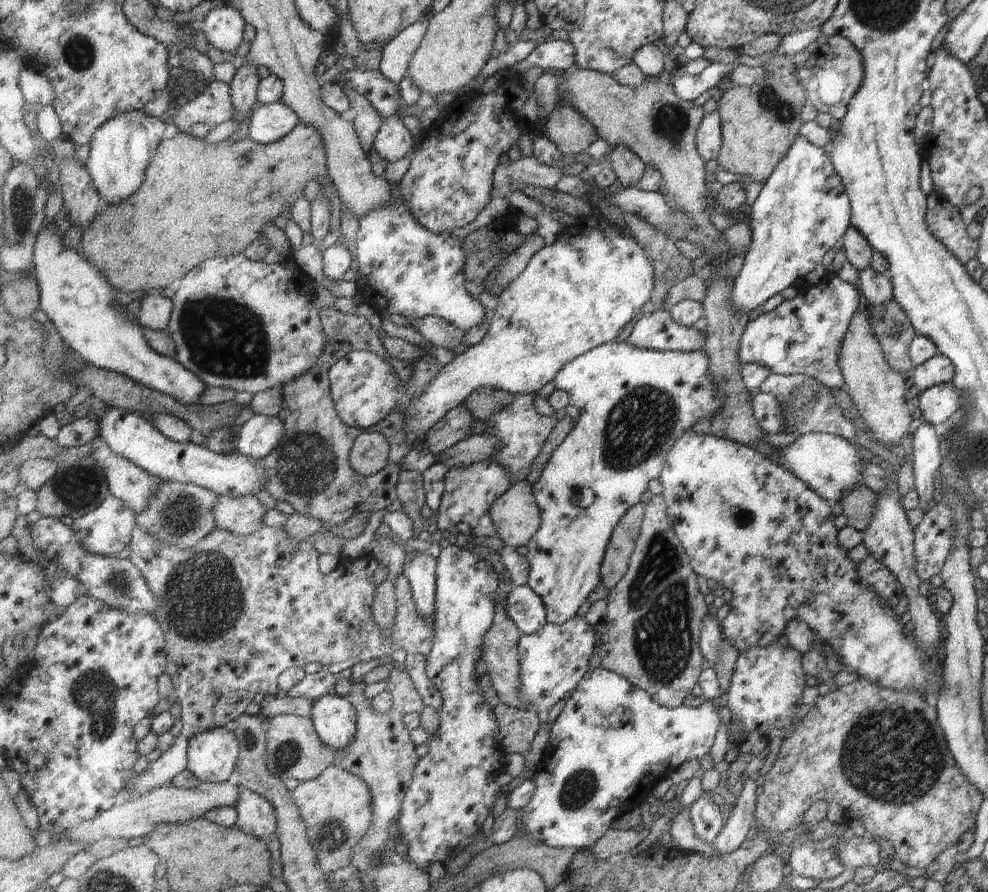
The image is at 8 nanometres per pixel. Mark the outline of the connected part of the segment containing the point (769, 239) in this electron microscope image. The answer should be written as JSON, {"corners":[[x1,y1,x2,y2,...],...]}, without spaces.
{"corners":[[797,135,791,142,785,156,779,160,773,172,764,181,757,198,753,204,745,206,749,213,751,224,750,243,743,257,743,266,733,280,731,288,731,306,737,312,749,313,753,308,773,296,779,294,787,286,800,285,802,277,811,272,829,248,841,240,847,230,850,217,850,204,847,193,844,191,840,178,833,170,827,149,822,149,809,144,805,138]]}

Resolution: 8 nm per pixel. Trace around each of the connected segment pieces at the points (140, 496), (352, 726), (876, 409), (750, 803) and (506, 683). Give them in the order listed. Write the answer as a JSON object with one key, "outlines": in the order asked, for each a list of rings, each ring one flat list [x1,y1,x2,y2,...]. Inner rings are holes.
{"outlines":[[[103,437,95,438,90,444,92,451,89,457,103,468,111,494,121,498,137,514,143,512,162,480,113,452]],[[336,693,313,701,312,719,318,736,335,751,345,750,357,736,358,712,346,696]],[[855,311,849,319,847,330,843,333,838,352,837,368,843,377,845,392,855,404,861,420,867,430,885,447,897,446,901,439,906,440,905,433,909,428,910,414,905,405,906,385,898,372,891,370,882,355,880,344,871,334,867,317,861,311]],[[754,777,743,779,735,805,724,816,723,828,710,844,717,855,729,854,735,848,739,848,739,845,747,838,749,828,756,823,754,808,757,794,753,781]],[[506,618,499,624,491,627,487,632,485,644,483,644,483,660,487,664,487,673,491,676,493,686,499,693,500,699,511,706,511,708,518,708,519,710,526,710,525,702,521,700,521,675,522,665,520,664,520,638,522,632,515,621,511,618]]]}

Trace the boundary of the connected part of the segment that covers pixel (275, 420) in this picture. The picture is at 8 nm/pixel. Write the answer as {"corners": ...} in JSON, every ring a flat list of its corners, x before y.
{"corners":[[254,414,238,428,236,451,261,461,283,442,286,434,287,428,280,417]]}

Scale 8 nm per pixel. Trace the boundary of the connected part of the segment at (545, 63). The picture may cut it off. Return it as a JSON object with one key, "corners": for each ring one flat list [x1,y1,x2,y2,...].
{"corners":[[551,40,537,44,533,54,527,58,531,68,541,68,544,71,569,73,577,67,577,48,569,40]]}

